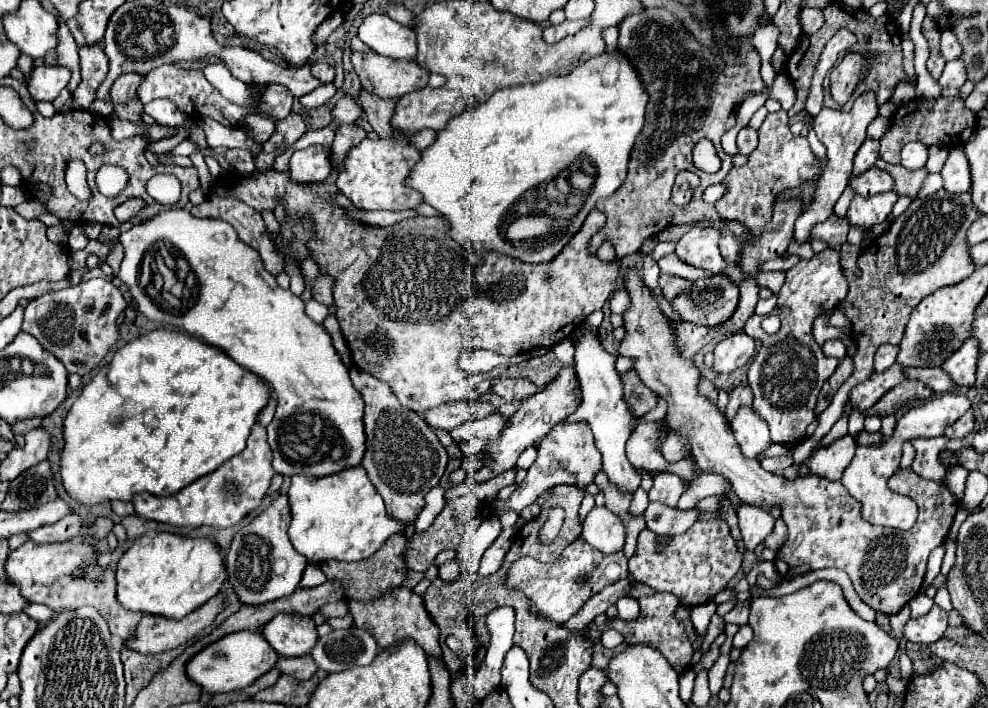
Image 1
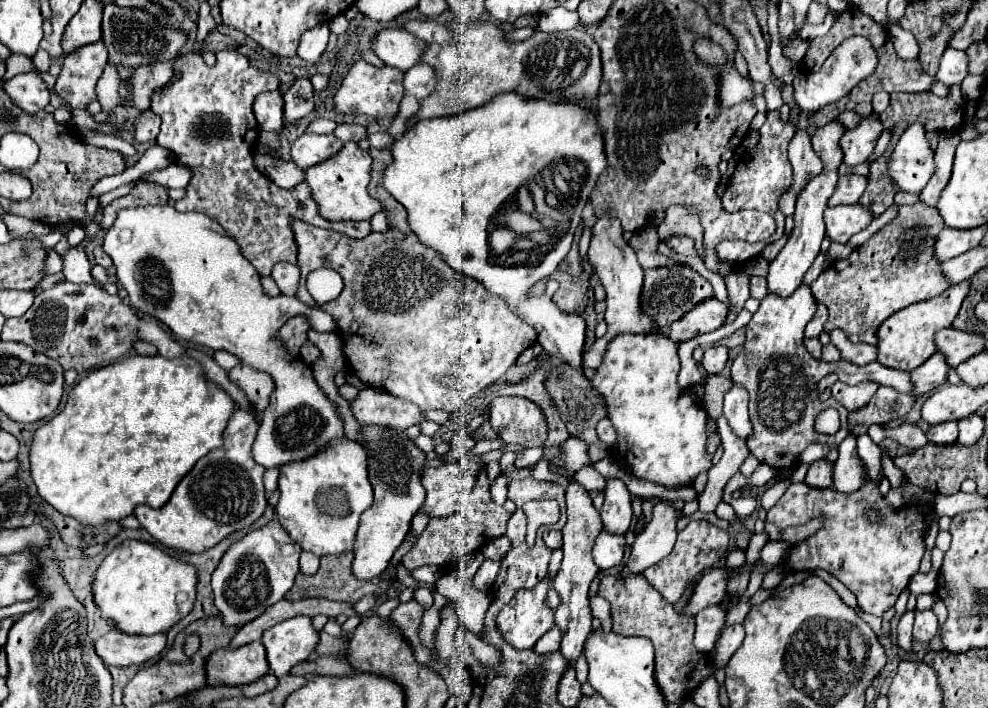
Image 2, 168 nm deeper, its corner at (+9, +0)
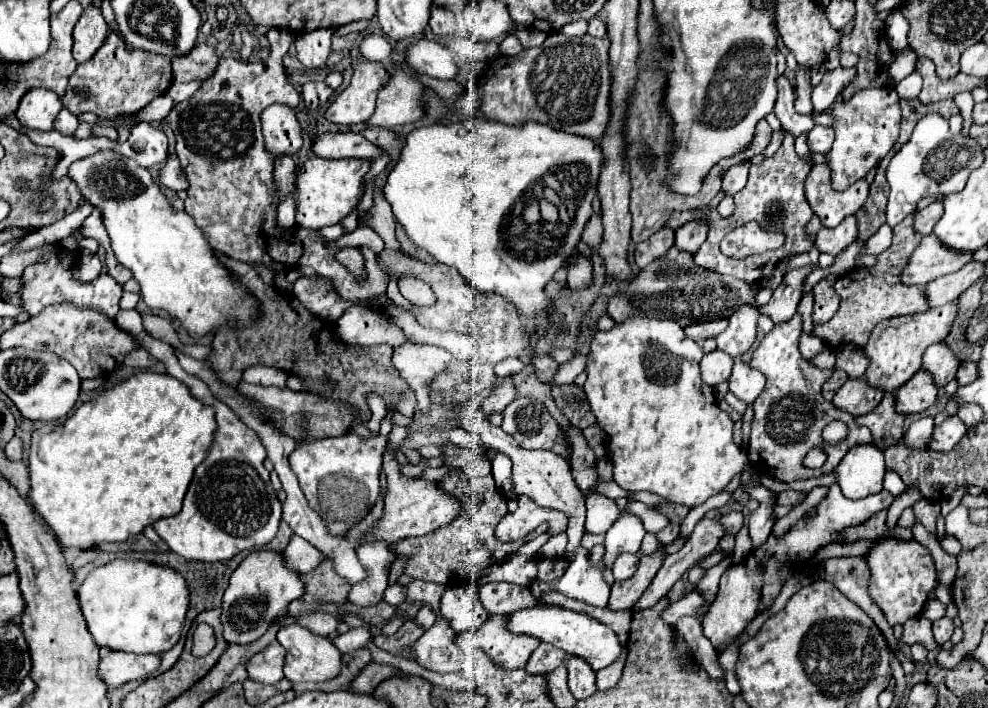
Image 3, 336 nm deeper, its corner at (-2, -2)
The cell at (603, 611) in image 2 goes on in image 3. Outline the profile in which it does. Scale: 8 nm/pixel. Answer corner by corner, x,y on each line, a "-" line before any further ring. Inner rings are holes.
578,546
574,550
574,562
582,564
582,572
568,572
556,580
556,582
534,582
530,586
532,594
538,596
546,590
560,590
566,596
578,598
586,604
594,604
594,606
606,606
608,604
608,594
610,594
610,586
606,584
602,572
590,562
590,552
584,546

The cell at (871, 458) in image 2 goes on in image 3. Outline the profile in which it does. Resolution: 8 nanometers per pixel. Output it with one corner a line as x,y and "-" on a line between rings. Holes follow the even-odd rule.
886,472
886,476
884,476
884,488
894,496
894,498
898,498
904,490
906,490
906,486
900,482
900,476
898,474
894,474
894,472

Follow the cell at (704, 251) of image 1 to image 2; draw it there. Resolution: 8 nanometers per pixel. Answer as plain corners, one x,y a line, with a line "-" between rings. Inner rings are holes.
671,236
671,238
665,240
665,244
677,254
697,256
697,248
695,248
695,244
693,244
693,240
689,236

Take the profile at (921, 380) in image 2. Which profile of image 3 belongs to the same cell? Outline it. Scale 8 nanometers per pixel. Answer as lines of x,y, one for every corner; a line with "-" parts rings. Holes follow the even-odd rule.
918,370
918,374
914,374
894,394
896,410
904,416
906,414
920,414
936,402
936,394
938,394
938,388
936,388
932,376
926,370

